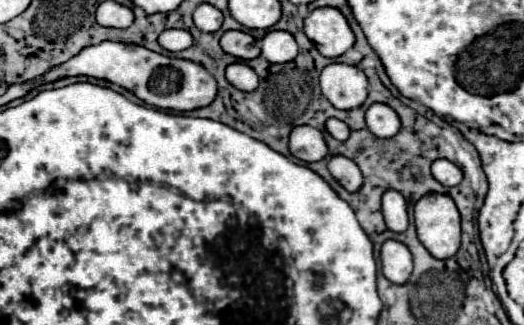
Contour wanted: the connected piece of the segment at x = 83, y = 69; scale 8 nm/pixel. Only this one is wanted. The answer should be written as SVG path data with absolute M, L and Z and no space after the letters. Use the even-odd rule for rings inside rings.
M104 41L104 43L82 49L76 57L72 57L64 65L58 65L56 69L50 69L42 77L38 77L36 85L50 83L62 77L72 77L72 75L106 79L110 83L116 83L132 91L138 99L154 107L172 109L172 111L194 111L200 107L208 107L218 95L216 79L200 63L166 57L150 49L144 49L140 45L124 45L116 41Z

